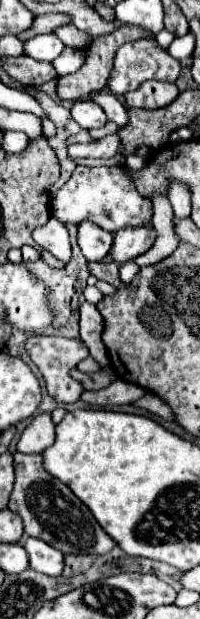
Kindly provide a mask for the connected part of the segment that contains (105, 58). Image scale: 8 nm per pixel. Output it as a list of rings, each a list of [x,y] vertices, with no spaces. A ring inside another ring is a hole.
[[[118,27],[116,31],[108,33],[108,35],[102,35],[102,37],[92,37],[92,43],[86,47],[86,61],[84,65],[72,73],[72,75],[66,75],[66,77],[58,77],[58,87],[56,87],[56,93],[60,99],[72,99],[72,101],[78,101],[78,99],[84,99],[84,97],[90,97],[98,91],[102,91],[106,85],[108,85],[108,77],[110,77],[110,71],[112,71],[112,61],[114,61],[114,53],[120,45],[124,43],[130,43],[130,41],[138,41],[138,39],[148,39],[152,37],[150,31],[142,29],[142,27]]]

